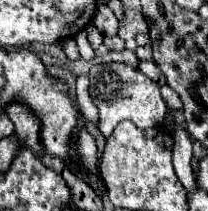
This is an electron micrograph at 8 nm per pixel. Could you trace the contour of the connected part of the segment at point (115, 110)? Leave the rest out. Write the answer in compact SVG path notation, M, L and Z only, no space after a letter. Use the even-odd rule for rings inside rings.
M124 63L92 65L92 69L88 71L88 79L90 79L88 93L92 97L92 103L100 111L100 133L106 139L112 135L114 127L120 121L132 121L140 129L150 129L150 127L162 125L168 107L160 95L160 85L156 81L148 79L136 67L130 67Z

